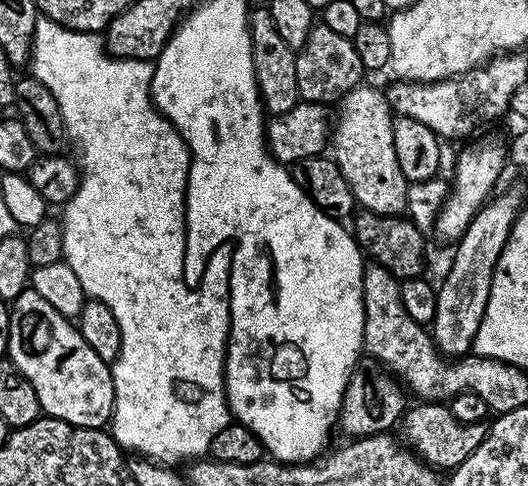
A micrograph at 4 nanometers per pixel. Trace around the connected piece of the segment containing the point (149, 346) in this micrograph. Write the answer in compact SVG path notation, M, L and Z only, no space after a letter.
M40 16L37 17L36 27L34 28L34 36L32 37L32 56L30 59L31 77L42 80L42 84L46 84L46 88L50 88L50 92L54 96L54 100L58 100L58 108L62 112L62 120L64 121L64 129L67 137L76 145L76 150L80 153L78 157L78 169L80 171L80 187L76 189L76 194L69 202L63 207L62 225L64 228L64 235L62 236L62 244L64 245L63 261L68 263L70 268L74 268L74 273L78 275L78 281L82 283L85 295L93 302L101 302L106 304L106 308L110 308L110 312L114 312L114 320L118 320L118 332L122 332L122 348L118 352L115 362L111 363L112 379L114 380L114 396L116 397L116 409L112 412L112 420L110 423L110 433L116 439L116 443L125 451L137 450L137 455L143 456L149 460L163 460L168 464L176 464L172 462L180 462L183 458L187 460L200 460L207 455L210 448L210 440L214 440L214 436L218 436L218 432L222 432L222 428L226 428L230 421L230 411L228 409L228 397L224 394L224 355L228 352L228 329L232 326L232 312L230 309L230 291L232 288L232 255L228 250L220 250L208 262L208 267L204 270L204 279L200 282L200 287L197 290L191 290L190 287L184 283L184 237L190 234L188 228L188 219L184 213L184 201L186 200L186 192L188 191L188 169L192 163L192 155L188 152L188 145L184 143L184 138L176 131L175 126L156 109L152 101L152 71L154 69L152 62L143 62L142 60L130 60L129 58L113 58L108 53L103 41L95 33L83 34L80 30L71 30L62 24L58 24L54 20Z

